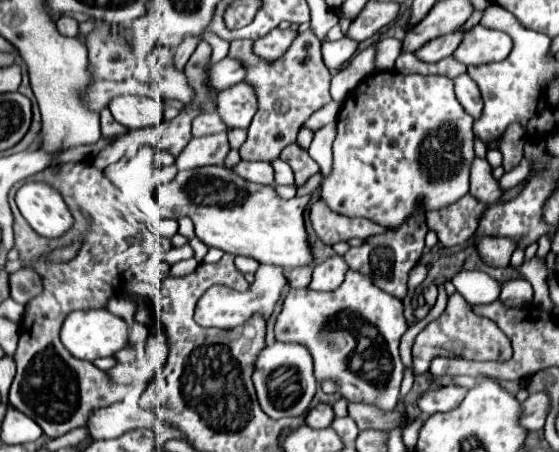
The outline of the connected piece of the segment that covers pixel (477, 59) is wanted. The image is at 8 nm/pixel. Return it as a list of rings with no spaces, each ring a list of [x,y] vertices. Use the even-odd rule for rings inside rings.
[[[477,25],[467,33],[467,37],[453,55],[465,65],[485,65],[507,59],[511,47],[513,43],[507,33]]]

